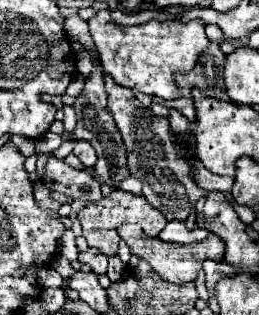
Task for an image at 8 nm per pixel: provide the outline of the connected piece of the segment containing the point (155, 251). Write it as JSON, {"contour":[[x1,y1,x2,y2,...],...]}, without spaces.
{"contour":[[119,225,117,233,129,245,133,255,137,255,139,259,145,259,161,279,175,285,195,281,203,259,223,259,223,241,215,233,209,233,207,239,191,245,175,245,175,243,161,241,159,237,147,237,139,225]]}

